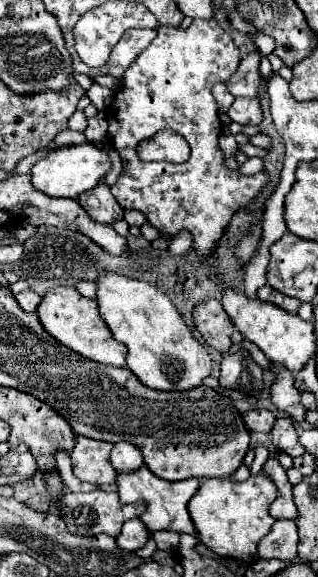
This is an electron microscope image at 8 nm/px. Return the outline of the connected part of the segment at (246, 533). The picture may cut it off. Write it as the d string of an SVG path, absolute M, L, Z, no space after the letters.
M263 471L241 483L233 479L201 479L199 491L189 501L189 515L199 533L199 541L213 553L249 561L255 555L259 539L269 533L275 521L269 515L269 505L275 497L277 487Z

